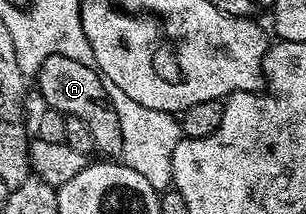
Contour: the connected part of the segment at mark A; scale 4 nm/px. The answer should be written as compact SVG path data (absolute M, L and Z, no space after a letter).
M53 55L48 57L48 61L44 61L44 65L40 65L38 74L36 76L36 82L38 82L38 91L42 94L42 99L47 108L51 111L58 111L61 115L71 115L77 117L78 120L84 121L84 125L88 125L88 133L92 133L92 141L94 142L94 151L100 153L103 151L103 156L106 157L118 157L122 153L122 134L120 133L120 117L116 117L116 109L112 109L112 101L108 101L108 93L104 93L104 85L102 84L103 78L101 74L95 68L89 67L88 65L80 65L80 61L72 61L72 57L60 57L59 55Z

